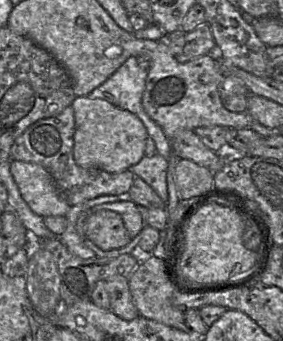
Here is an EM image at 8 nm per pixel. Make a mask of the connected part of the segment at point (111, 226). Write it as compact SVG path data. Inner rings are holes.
M110 210L93 213L84 224L84 233L103 251L123 248L131 241L121 216Z

